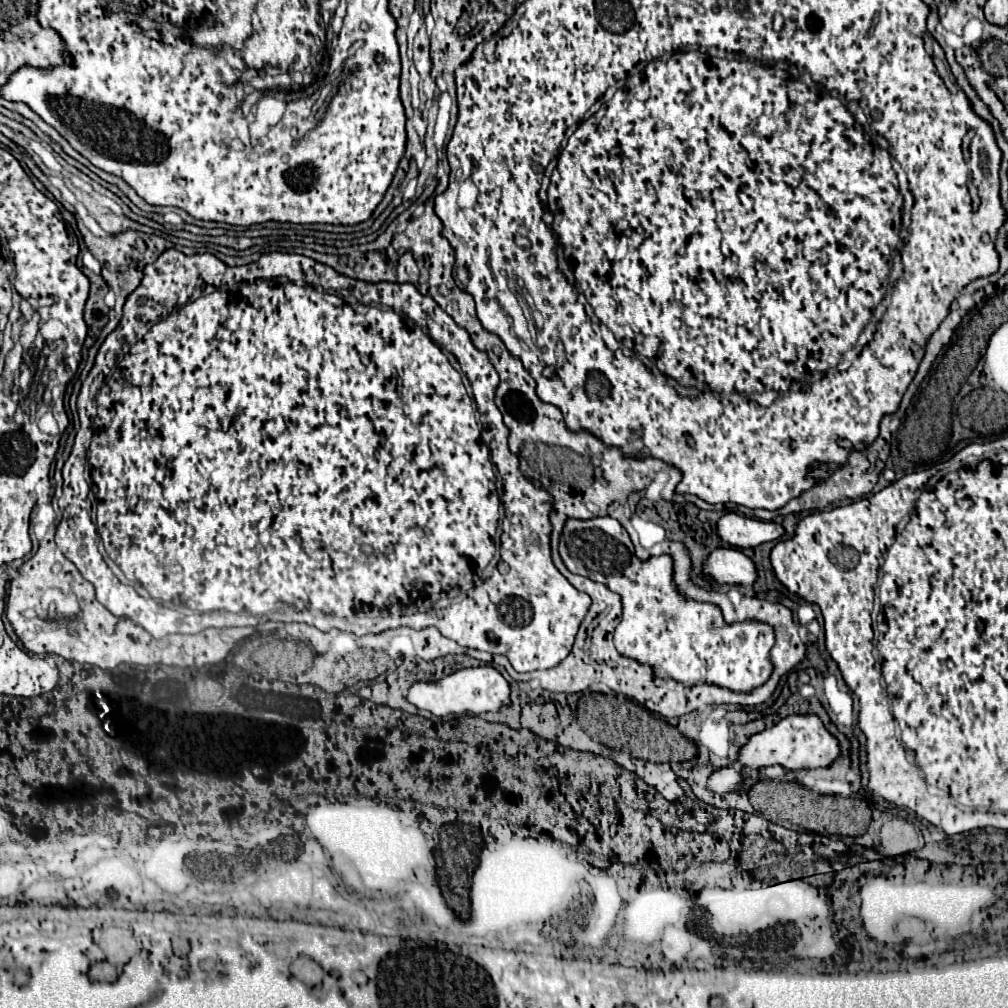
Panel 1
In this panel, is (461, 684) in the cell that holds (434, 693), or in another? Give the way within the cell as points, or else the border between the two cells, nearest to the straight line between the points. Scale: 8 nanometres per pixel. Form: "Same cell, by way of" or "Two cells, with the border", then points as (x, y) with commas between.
Same cell, by way of (450, 692)

